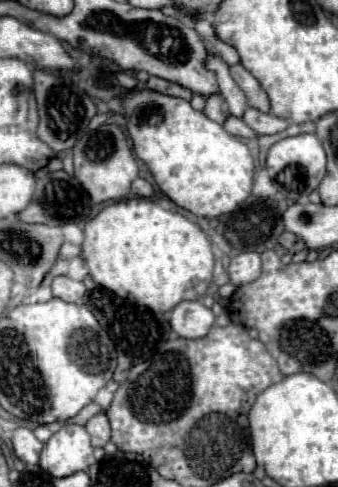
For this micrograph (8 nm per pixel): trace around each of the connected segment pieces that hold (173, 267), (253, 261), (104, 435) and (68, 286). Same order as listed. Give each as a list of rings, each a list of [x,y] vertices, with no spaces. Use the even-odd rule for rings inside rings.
[[[142,198],[110,204],[86,222],[82,256],[96,284],[152,312],[168,312],[182,300],[204,296],[214,268],[210,240],[198,224]]]
[[[242,252],[242,254],[238,254],[228,266],[230,282],[236,284],[236,286],[254,282],[258,278],[260,266],[262,266],[260,264],[260,254],[256,254],[256,252]]]
[[[100,412],[94,418],[90,418],[90,422],[86,424],[86,430],[92,438],[92,446],[104,446],[110,440],[110,422],[106,412]]]
[[[56,276],[52,282],[52,294],[66,302],[82,302],[86,286],[82,282],[70,280],[66,276]]]

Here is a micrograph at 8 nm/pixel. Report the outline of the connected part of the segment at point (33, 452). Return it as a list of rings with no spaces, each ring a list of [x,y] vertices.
[[[16,428],[14,436],[12,436],[12,444],[14,444],[14,454],[26,462],[26,464],[38,464],[40,458],[40,450],[42,450],[42,442],[34,436],[34,432],[30,428]]]

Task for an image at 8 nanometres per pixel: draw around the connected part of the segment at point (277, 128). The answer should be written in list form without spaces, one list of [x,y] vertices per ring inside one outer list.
[[[246,108],[242,120],[254,128],[258,134],[276,134],[276,132],[282,132],[284,128],[288,128],[288,120],[284,118],[278,118],[274,114],[266,114],[266,112],[260,112],[256,108]]]

